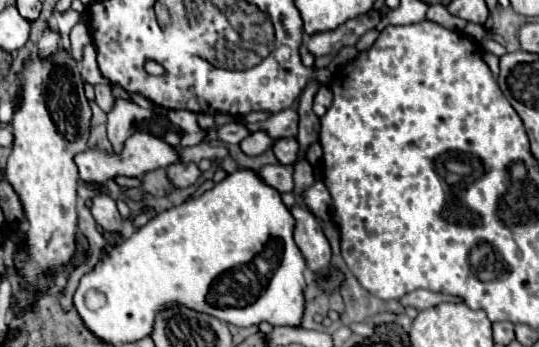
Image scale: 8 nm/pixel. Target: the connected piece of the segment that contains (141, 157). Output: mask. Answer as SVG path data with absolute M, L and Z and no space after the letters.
M136 132L124 142L122 152L106 152L100 148L88 148L88 150L76 154L74 160L76 160L82 182L106 184L108 180L114 180L116 176L128 176L128 178L138 176L140 178L146 172L152 172L156 168L166 168L166 166L178 162L178 152L174 148L170 148L162 138L156 138L148 132Z

